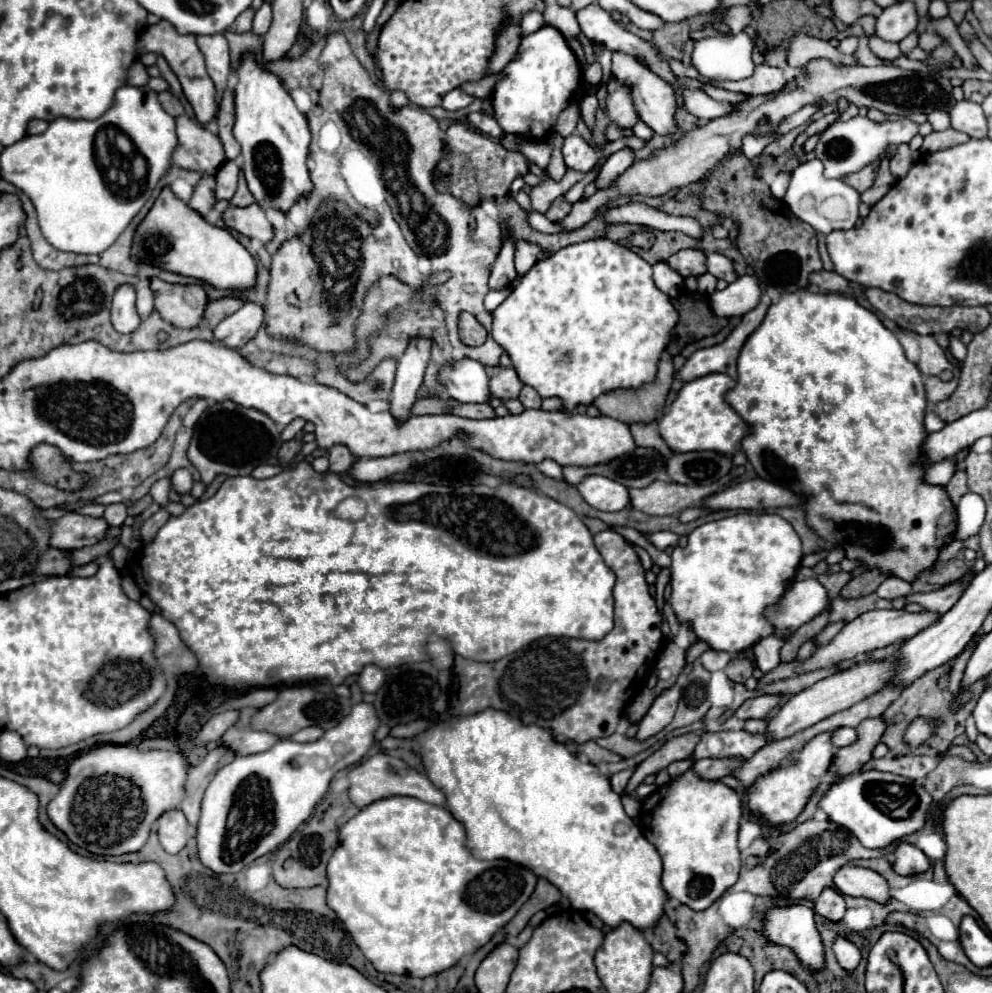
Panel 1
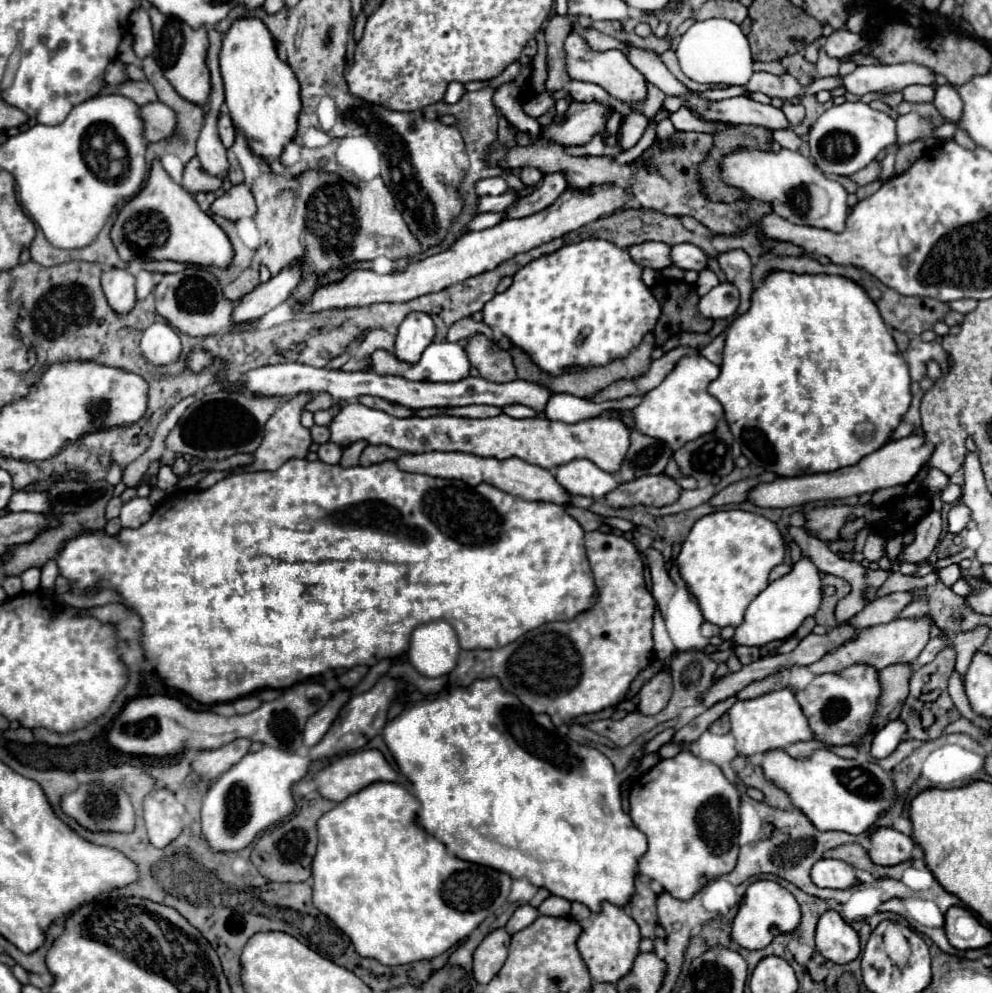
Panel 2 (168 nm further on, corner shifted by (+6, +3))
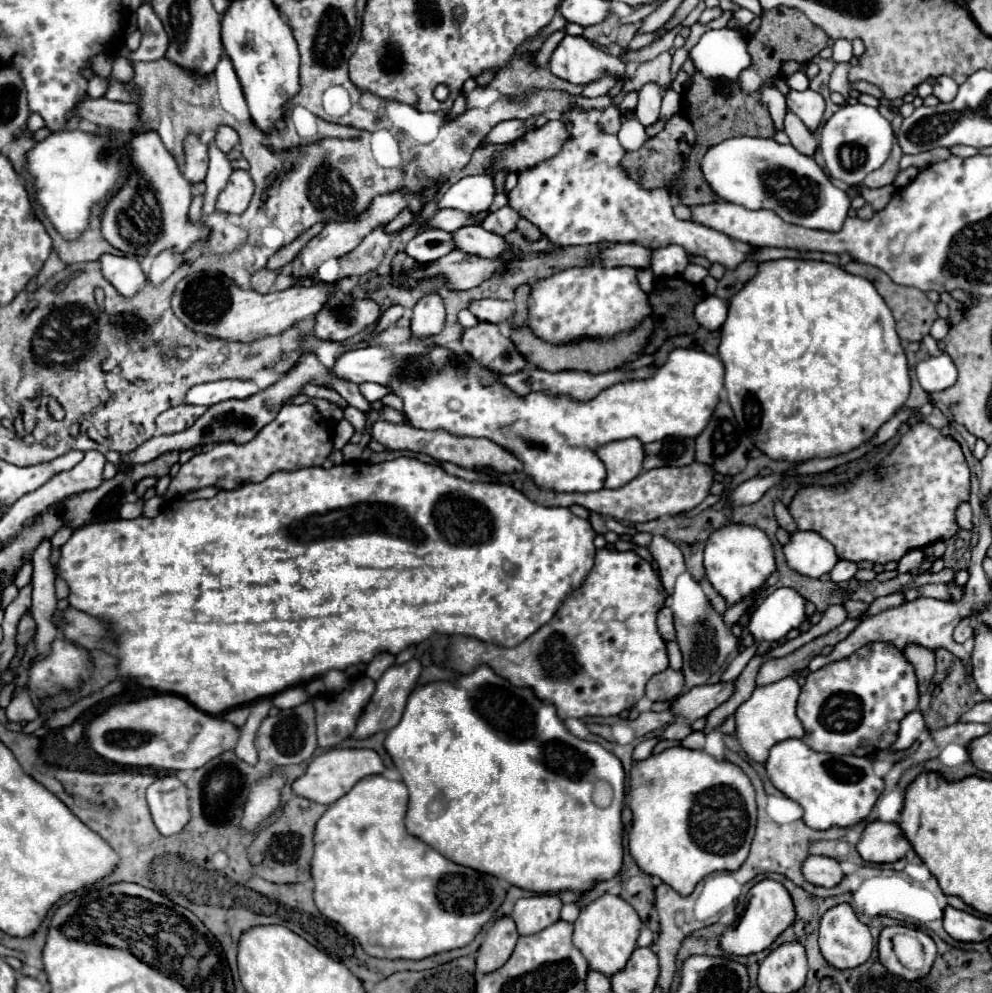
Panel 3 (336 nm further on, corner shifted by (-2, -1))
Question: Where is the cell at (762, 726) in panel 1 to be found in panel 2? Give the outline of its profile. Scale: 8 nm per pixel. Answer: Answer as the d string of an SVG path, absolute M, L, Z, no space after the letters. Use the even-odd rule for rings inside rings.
M781 689L773 691L749 701L737 701L729 711L729 721L731 721L731 733L735 737L735 749L739 755L755 755L755 753L765 753L773 749L785 749L791 743L797 741L811 741L813 731L809 729L809 721L801 707L797 705L797 699L793 691Z

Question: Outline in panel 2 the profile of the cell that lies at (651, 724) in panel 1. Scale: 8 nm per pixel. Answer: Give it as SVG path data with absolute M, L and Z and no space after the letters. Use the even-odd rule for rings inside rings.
M667 671L657 673L639 691L639 711L645 715L661 713L661 709L665 709L665 705L669 703L671 693L673 693L671 673L667 673Z

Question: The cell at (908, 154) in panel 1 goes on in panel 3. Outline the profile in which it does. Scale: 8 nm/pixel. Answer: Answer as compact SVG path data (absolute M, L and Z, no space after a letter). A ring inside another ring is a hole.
M907 167L907 169L903 169L899 175L897 175L897 179L895 179L895 187L899 189L899 187L905 187L909 181L913 181L915 177L917 177L917 173L919 173L919 169L917 167Z

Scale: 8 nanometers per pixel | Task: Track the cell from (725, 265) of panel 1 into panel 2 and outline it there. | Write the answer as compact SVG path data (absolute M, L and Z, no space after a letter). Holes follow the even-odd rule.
M683 243L683 245L673 245L671 247L671 259L673 259L673 265L681 267L681 269L693 269L693 271L703 271L707 269L707 253L695 245L689 245L689 243Z

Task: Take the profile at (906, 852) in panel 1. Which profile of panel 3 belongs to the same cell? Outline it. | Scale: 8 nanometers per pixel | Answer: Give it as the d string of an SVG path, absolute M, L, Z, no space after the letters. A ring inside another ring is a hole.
M871 821L865 825L857 843L859 855L869 863L893 863L905 857L911 849L897 823Z

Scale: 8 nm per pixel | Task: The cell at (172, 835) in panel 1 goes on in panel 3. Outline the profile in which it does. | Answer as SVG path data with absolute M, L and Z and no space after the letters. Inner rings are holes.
M175 775L157 779L147 789L147 803L153 823L161 835L175 835L183 831L191 819L187 807L187 787Z

